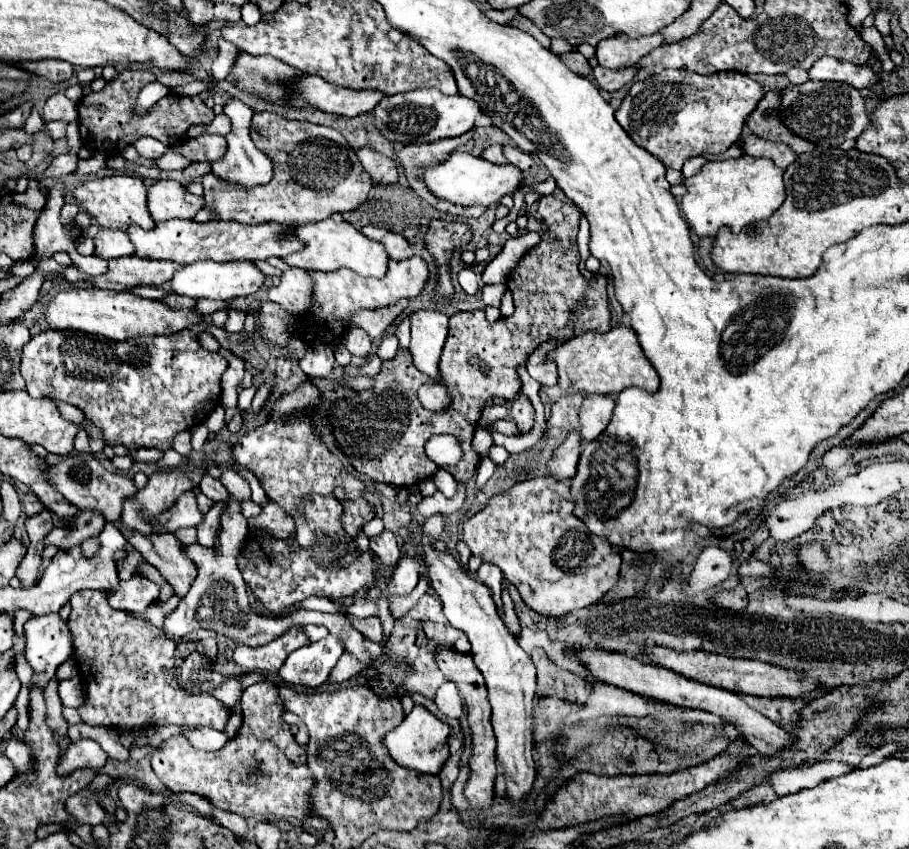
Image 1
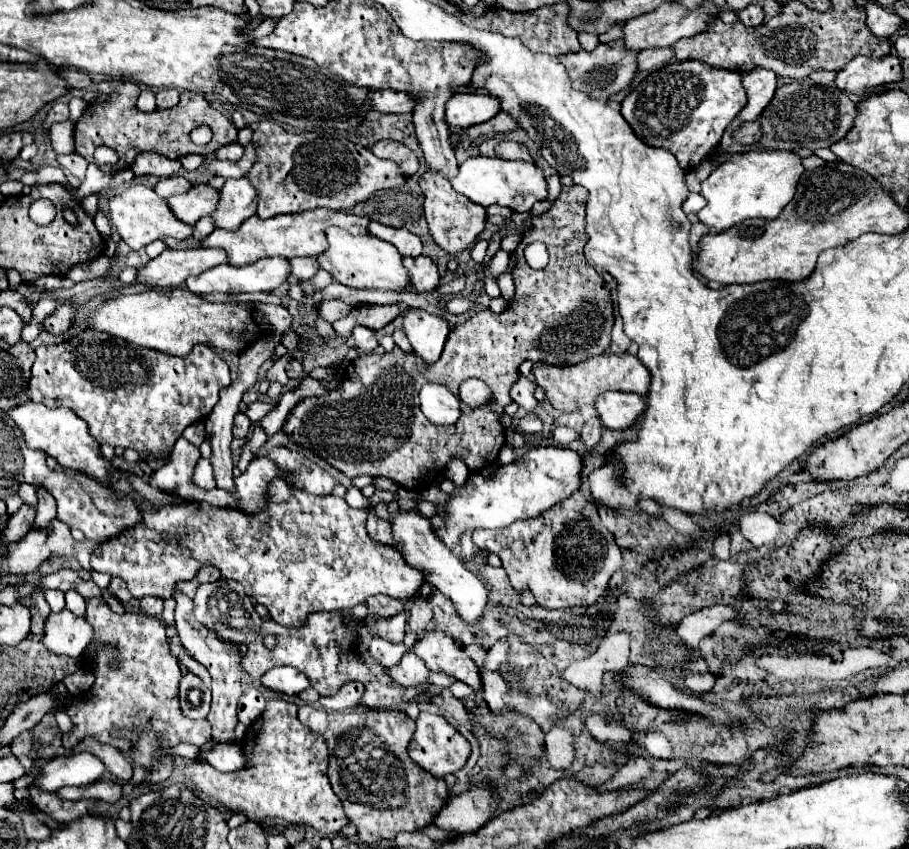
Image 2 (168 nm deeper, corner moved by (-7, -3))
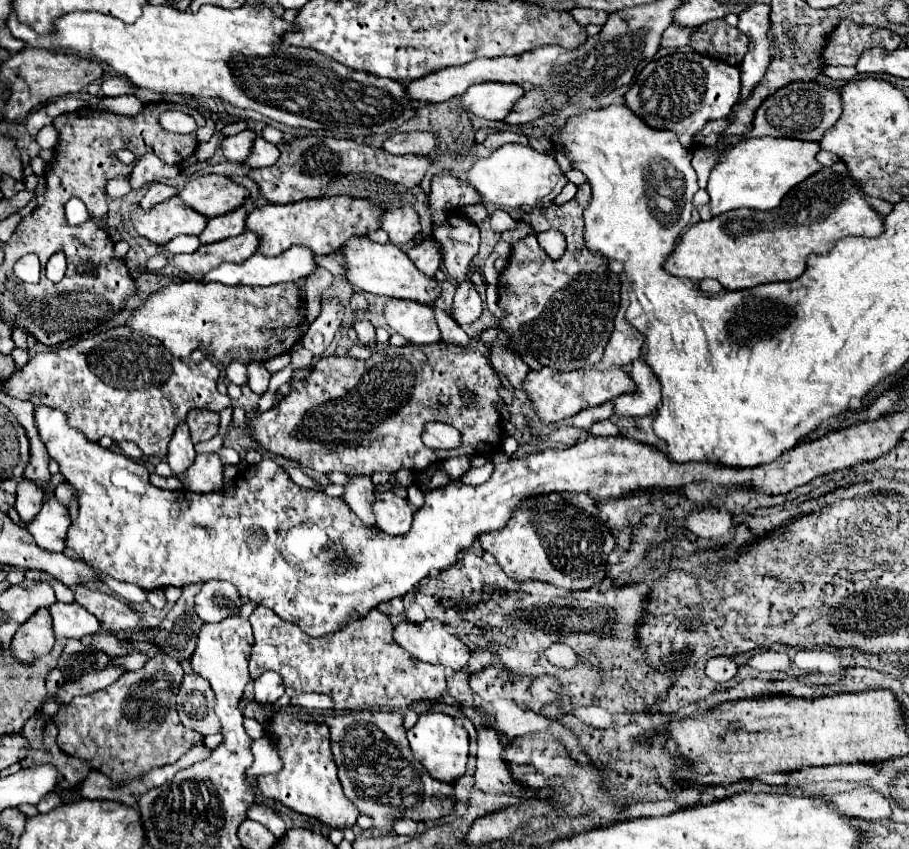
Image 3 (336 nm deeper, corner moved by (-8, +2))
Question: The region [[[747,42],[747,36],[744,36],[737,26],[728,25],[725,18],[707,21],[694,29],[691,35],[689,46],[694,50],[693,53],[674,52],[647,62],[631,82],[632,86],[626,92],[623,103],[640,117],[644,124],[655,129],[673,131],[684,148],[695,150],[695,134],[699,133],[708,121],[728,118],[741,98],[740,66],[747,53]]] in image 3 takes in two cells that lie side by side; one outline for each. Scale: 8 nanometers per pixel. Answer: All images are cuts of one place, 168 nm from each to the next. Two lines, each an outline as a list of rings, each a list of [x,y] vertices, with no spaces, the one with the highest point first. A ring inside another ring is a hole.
[[[723,18],[707,21],[694,29],[689,46],[695,53],[740,68],[747,53],[747,42],[747,36]]]
[[[677,52],[649,61],[638,73],[623,103],[655,129],[670,130],[684,148],[695,150],[695,134],[708,121],[728,118],[741,98],[741,70],[699,53]]]

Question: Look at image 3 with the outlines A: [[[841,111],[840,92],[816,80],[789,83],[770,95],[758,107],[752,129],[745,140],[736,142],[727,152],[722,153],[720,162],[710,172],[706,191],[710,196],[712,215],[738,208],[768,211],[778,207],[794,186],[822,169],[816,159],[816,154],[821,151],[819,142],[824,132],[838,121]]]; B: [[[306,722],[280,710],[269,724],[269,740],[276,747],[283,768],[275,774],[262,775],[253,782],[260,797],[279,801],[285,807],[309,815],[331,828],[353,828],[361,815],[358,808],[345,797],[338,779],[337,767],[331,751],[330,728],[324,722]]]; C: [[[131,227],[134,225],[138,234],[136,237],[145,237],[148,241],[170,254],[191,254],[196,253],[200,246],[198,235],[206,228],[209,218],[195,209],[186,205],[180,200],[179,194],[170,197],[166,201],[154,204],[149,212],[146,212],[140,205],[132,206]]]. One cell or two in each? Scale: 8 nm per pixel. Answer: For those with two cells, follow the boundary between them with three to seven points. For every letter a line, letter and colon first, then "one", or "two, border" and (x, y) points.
A: two, border (745, 139), (769, 135), (776, 137), (787, 136), (818, 142)
B: one
C: two, border (196, 236), (179, 234), (162, 247)

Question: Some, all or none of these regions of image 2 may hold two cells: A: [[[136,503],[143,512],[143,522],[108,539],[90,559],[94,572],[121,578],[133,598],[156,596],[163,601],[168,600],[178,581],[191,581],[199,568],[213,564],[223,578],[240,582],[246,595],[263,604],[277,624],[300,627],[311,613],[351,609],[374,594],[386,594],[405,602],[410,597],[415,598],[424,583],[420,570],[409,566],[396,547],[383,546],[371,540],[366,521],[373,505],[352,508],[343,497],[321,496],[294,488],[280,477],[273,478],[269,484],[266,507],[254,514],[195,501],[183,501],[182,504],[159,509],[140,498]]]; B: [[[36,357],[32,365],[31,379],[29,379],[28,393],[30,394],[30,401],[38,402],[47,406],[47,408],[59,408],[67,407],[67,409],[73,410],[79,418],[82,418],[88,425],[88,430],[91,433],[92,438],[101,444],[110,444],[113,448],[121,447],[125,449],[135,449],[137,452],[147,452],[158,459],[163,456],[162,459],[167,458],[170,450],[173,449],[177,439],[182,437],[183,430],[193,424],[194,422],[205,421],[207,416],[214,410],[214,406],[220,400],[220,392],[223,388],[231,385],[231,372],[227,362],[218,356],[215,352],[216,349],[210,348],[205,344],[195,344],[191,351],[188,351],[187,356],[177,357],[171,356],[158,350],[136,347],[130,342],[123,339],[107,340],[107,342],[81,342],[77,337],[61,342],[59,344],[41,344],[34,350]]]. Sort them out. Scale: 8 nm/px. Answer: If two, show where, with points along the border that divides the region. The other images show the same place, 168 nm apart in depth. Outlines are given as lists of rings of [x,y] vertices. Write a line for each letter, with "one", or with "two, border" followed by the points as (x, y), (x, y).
A: one
B: one

